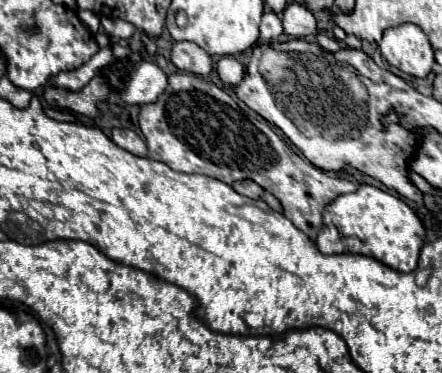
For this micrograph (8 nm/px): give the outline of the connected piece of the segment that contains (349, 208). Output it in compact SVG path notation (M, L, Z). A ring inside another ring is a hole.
M362 184L354 194L342 194L324 210L324 226L316 238L322 254L364 254L398 272L414 272L424 246L424 224L418 214L398 196L376 186Z

